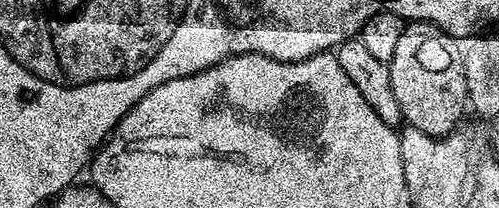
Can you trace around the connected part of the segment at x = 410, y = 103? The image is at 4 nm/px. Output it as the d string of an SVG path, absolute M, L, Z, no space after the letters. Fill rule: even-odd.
M408 22L398 38L394 58L387 61L390 88L398 101L403 123L427 136L450 136L457 131L464 107L470 101L466 90L466 70L462 66L464 53L457 37L443 32L437 24Z

